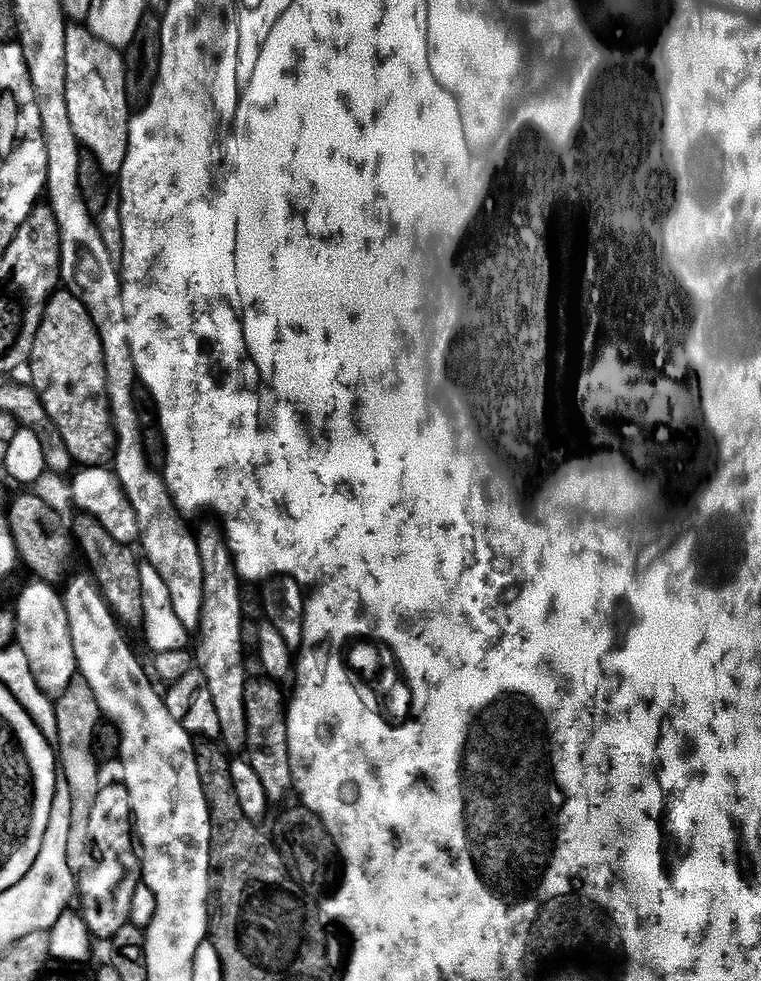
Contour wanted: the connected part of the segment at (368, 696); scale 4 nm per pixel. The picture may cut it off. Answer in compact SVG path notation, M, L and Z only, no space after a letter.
M344 632L344 640L340 640L340 648L336 648L336 656L340 656L340 672L344 672L344 680L348 684L356 684L356 696L360 696L360 704L380 720L380 724L388 724L388 728L408 728L408 724L416 724L416 688L412 684L404 684L404 668L396 668L396 660L380 660L380 652L348 652L348 644L380 644L380 636L376 632Z

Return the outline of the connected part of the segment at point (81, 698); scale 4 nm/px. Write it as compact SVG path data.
M72 682L67 691L55 701L56 710L56 738L54 751L58 757L58 766L65 788L72 793L70 796L70 808L74 812L83 813L86 801L90 802L100 792L102 779L100 780L100 768L96 765L96 752L92 749L92 739L96 736L96 723L102 720L100 704L96 696L83 683Z

